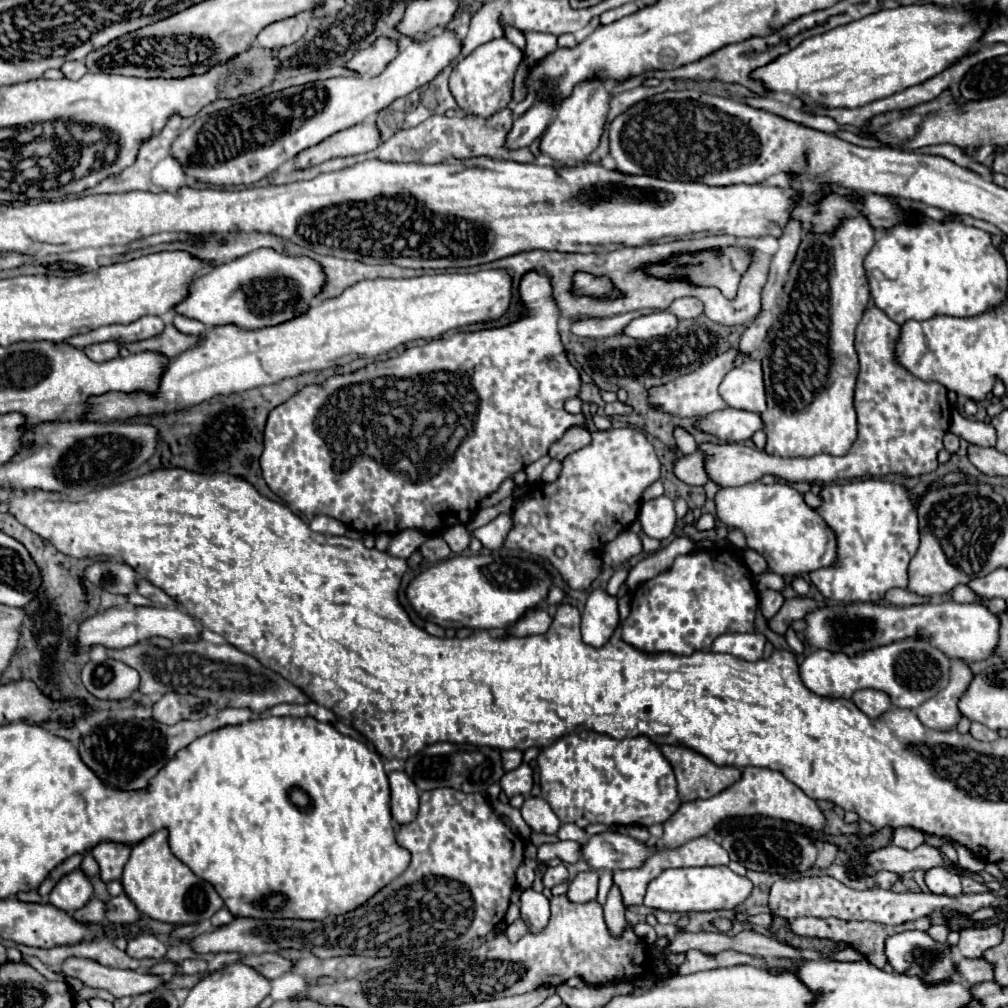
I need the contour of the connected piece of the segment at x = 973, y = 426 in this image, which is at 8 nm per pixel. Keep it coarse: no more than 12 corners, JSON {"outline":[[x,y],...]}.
{"outline":[[952,414],[950,432],[976,446],[994,446],[992,424]]}

